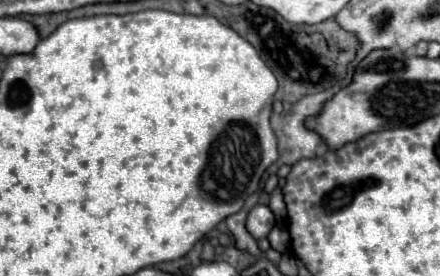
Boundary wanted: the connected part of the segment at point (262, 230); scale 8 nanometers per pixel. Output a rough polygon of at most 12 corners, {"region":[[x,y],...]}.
{"region":[[267,205],[249,211],[247,231],[255,239],[267,237],[275,215]]}

